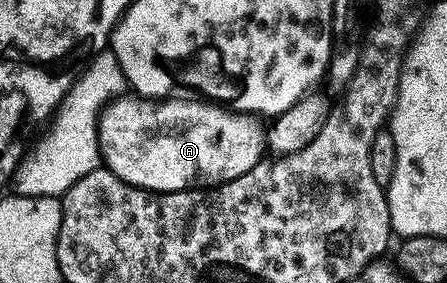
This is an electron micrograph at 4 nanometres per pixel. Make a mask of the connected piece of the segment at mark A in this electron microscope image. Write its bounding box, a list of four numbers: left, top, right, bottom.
[100,97,265,191]

